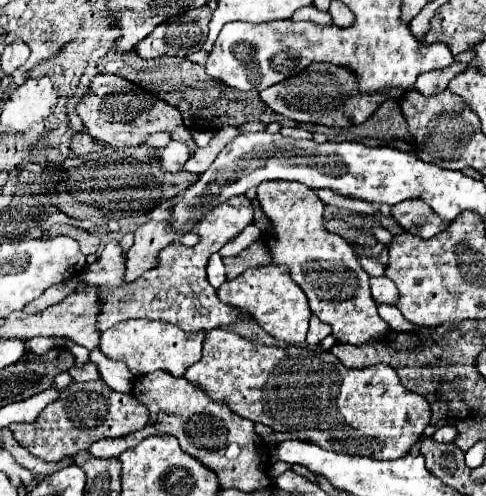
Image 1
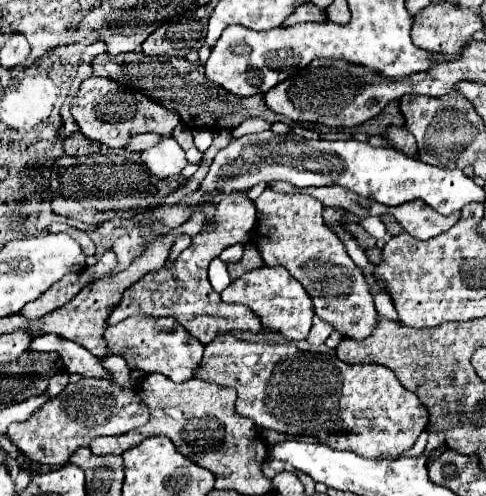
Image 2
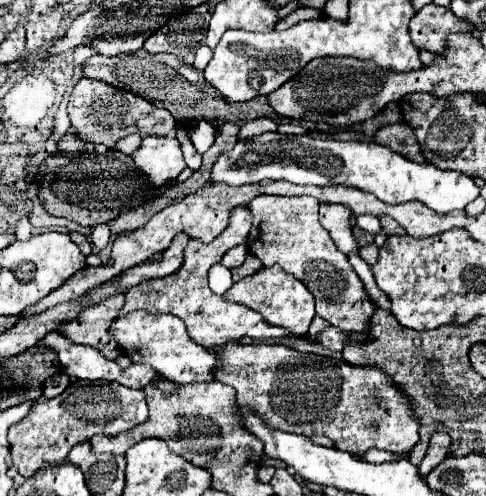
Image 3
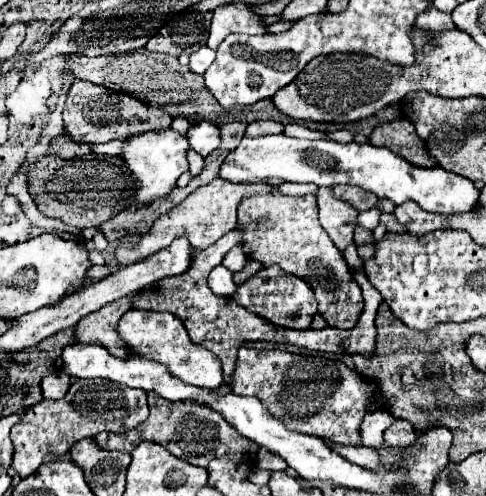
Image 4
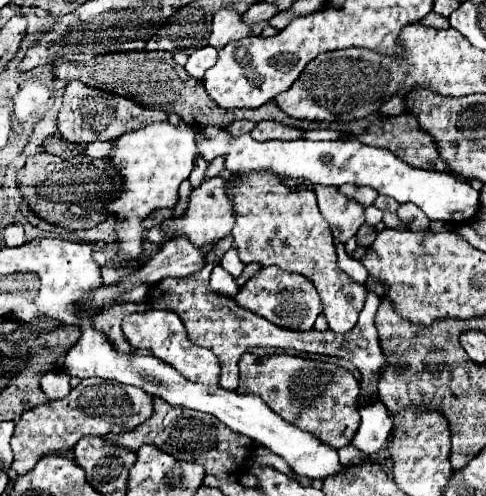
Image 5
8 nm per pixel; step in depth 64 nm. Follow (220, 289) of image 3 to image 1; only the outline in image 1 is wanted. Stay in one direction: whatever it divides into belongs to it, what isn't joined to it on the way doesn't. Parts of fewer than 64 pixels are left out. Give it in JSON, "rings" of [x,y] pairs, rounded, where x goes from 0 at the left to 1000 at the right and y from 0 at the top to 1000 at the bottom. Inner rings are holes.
{"rings":[[[436,512],[432,516],[432,528],[428,528],[428,565],[432,565],[432,573],[444,585],[465,569],[465,548],[461,548],[461,532],[457,532],[457,516],[453,512]]]}

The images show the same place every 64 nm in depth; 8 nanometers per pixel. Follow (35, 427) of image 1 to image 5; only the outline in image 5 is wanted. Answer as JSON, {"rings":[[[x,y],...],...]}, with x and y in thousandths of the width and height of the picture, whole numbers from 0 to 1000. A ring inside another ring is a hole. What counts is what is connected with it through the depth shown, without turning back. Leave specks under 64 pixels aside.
{"rings":[[[206,762],[169,766],[156,782],[148,782],[148,790],[136,802],[111,806],[95,819],[74,819],[49,831],[49,839],[41,839],[25,879],[29,911],[25,948],[33,956],[53,956],[74,940],[74,931],[86,919],[103,911],[148,907],[169,879],[272,871],[309,839],[313,839],[313,798],[305,798],[292,782],[255,778]]]}

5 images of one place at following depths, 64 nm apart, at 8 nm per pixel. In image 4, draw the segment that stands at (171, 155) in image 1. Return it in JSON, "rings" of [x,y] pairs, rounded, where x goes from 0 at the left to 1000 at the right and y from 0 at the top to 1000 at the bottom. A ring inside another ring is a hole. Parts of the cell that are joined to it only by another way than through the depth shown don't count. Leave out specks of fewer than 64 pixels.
{"rings":[[[354,258],[313,262],[313,266],[259,278],[255,302],[247,315],[276,359],[276,387],[267,395],[267,419],[292,419],[292,415],[313,411],[321,399],[342,399],[362,379],[362,363],[387,343],[387,323],[383,323],[387,302],[391,302],[387,278],[379,270],[358,266]]]}

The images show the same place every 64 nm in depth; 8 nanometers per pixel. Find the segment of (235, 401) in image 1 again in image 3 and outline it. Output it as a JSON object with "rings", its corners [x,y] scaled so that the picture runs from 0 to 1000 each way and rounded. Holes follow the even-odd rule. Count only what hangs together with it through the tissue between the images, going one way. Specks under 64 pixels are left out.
{"rings":[[[481,690],[440,714],[449,722],[440,762],[477,778],[490,806],[527,815],[535,839],[580,871],[626,879],[667,875],[691,903],[720,915],[749,915],[761,903],[823,915],[844,911],[860,891],[864,855],[840,831],[831,790],[807,782],[798,758],[778,742],[724,742],[704,726],[626,714],[572,694],[502,698]]]}

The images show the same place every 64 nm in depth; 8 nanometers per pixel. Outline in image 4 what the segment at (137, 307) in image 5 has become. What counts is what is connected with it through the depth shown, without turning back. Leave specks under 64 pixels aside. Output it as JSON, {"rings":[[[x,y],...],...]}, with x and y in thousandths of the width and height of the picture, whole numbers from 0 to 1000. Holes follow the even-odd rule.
{"rings":[[[272,597],[247,601],[247,605],[235,605],[230,613],[218,613],[202,629],[189,629],[189,633],[173,637],[173,645],[165,645],[165,653],[156,653],[160,690],[198,685],[198,690],[214,694],[222,702],[222,710],[230,710],[230,718],[263,722],[267,718],[267,702],[255,694],[255,685],[247,681],[239,661],[243,661],[247,641],[263,625],[276,621],[272,609],[276,609]]]}

